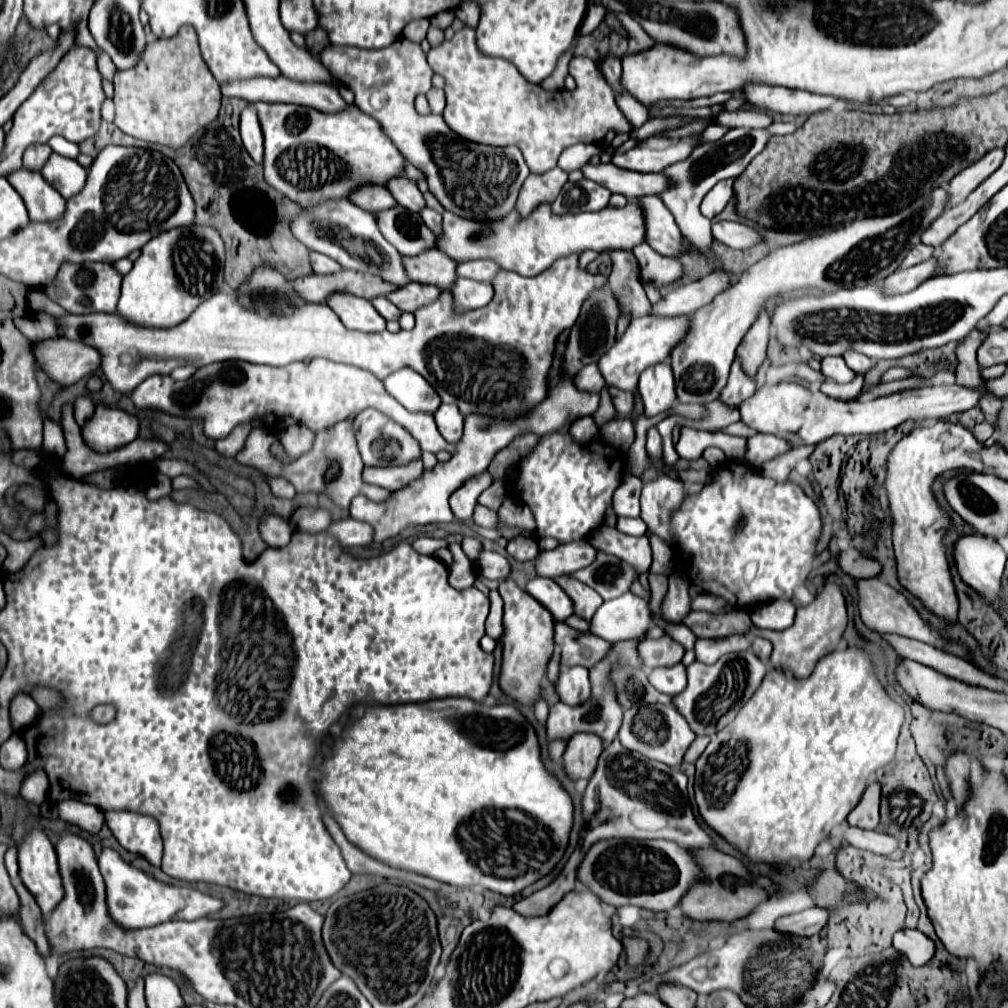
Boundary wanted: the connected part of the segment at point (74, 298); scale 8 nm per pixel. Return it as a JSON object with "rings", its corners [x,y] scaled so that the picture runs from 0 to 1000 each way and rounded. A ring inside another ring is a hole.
{"rings":[[[63,261],[58,269],[56,279],[44,289],[52,299],[56,299],[65,309],[75,313],[87,313],[97,309],[113,311],[117,295],[119,295],[119,281],[121,281],[121,273],[109,261],[81,261],[81,263]]]}

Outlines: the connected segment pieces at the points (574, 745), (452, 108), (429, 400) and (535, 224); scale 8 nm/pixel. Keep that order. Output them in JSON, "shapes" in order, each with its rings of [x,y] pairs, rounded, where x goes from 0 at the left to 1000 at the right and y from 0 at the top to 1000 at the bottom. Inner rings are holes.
{"shapes":[[[[571,727],[565,731],[560,761],[567,773],[583,773],[587,771],[593,751],[599,745],[599,735],[589,727]]],[[[458,27],[446,41],[438,41],[424,53],[432,73],[442,78],[442,108],[438,112],[444,126],[456,136],[480,144],[514,144],[528,172],[542,172],[552,166],[560,146],[569,142],[593,142],[609,128],[625,130],[625,122],[609,102],[609,92],[593,72],[585,57],[567,57],[563,68],[571,78],[569,90],[540,90],[522,80],[502,59],[484,57],[472,45],[472,29]]],[[[401,364],[383,374],[381,378],[383,388],[399,400],[405,408],[421,408],[431,410],[437,404],[437,394],[431,384],[413,368]]],[[[546,201],[534,203],[524,215],[516,215],[512,207],[498,215],[496,219],[474,221],[460,217],[446,209],[440,209],[440,233],[435,235],[435,245],[452,259],[468,257],[490,257],[502,269],[512,269],[520,275],[532,275],[540,267],[548,265],[552,257],[563,255],[567,251],[575,253],[583,247],[587,249],[625,249],[639,239],[639,217],[631,201],[621,205],[601,205],[591,211],[571,211],[571,213],[552,213]]]]}

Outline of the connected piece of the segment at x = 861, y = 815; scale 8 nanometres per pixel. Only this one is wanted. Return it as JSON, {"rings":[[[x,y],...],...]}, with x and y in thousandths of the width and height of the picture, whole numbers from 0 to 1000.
{"rings":[[[867,775],[859,781],[853,797],[843,805],[841,816],[853,822],[869,822],[873,816],[873,779]]]}

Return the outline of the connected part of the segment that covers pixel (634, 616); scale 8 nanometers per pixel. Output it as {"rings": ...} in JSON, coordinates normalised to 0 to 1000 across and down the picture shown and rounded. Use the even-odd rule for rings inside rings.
{"rings":[[[623,586],[595,600],[585,616],[585,628],[611,638],[639,630],[639,626],[645,622],[645,616],[641,596]]]}

